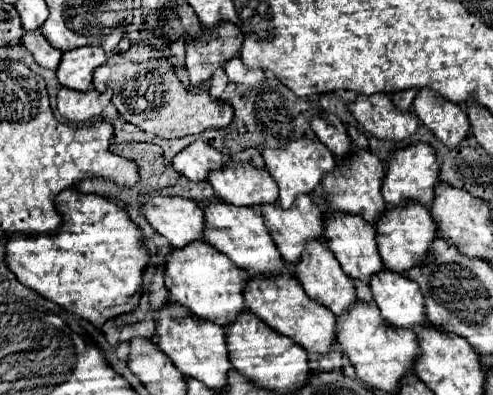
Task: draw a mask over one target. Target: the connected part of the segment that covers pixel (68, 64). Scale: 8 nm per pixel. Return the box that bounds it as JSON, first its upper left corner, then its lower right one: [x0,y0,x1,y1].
[57,46,107,90]

